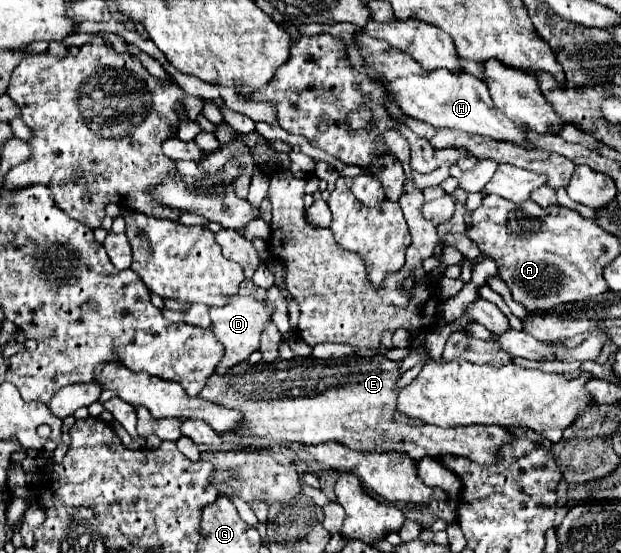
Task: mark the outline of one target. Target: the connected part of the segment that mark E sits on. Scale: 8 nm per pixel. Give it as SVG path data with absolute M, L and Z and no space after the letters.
M383 353L371 357L347 355L319 363L315 363L315 357L279 357L271 365L251 365L245 361L225 375L213 373L199 397L227 409L239 409L239 413L243 413L243 425L235 429L237 435L255 435L299 445L337 441L355 451L399 451L413 459L451 453L481 465L495 463L499 445L511 439L511 433L499 425L467 425L459 431L427 423L419 427L399 423L395 419L399 377L401 371L395 361Z

